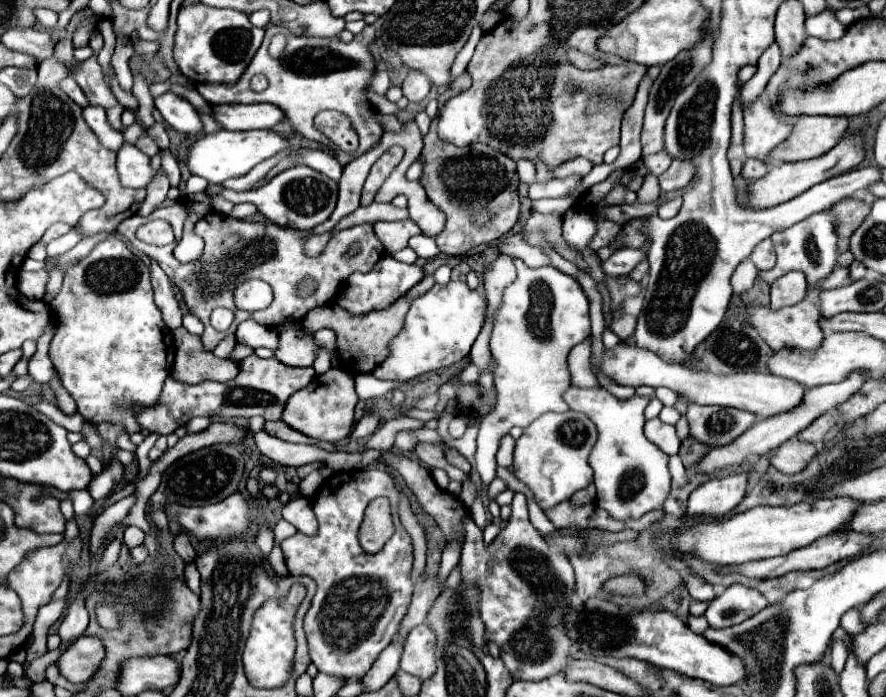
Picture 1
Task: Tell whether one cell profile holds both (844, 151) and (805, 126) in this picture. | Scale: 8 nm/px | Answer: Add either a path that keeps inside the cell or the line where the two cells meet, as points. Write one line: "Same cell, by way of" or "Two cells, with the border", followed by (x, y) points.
Two cells, with the border (770, 165), (779, 164), (779, 162), (815, 159), (820, 157), (820, 155), (828, 153), (843, 138)

